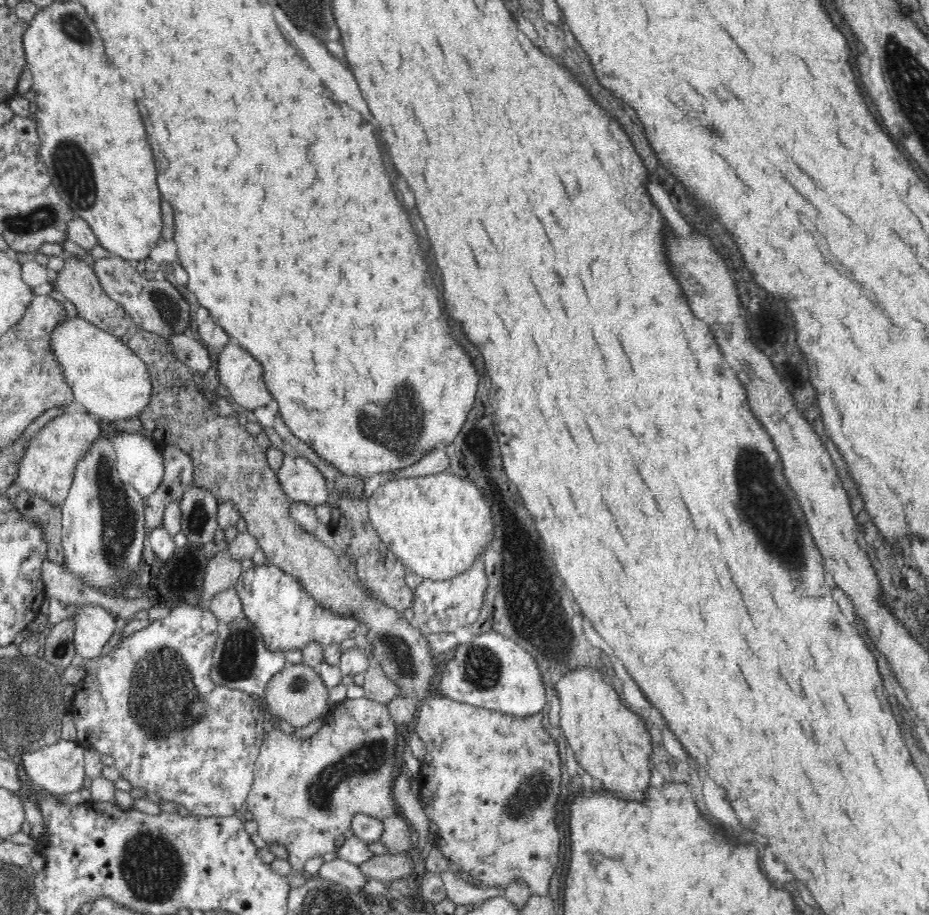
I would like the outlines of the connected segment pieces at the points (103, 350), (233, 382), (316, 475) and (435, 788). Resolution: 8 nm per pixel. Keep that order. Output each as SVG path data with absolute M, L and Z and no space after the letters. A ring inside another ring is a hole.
M81 317L59 321L51 335L51 350L72 388L74 401L82 404L101 423L136 420L150 404L152 380L147 365L116 336L98 329Z
M231 338L225 348L219 350L218 380L225 394L232 395L246 410L252 411L274 400L266 388L261 363L236 338Z
M286 455L276 477L291 501L308 503L311 507L324 504L330 496L326 478L320 470L304 456Z
M433 696L426 698L422 704L418 705L415 715L415 731L422 739L426 749L424 759L421 761L421 770L416 774L415 786L417 795L427 810L427 816L433 822L433 830L437 834L438 848L446 860L452 860L454 866L468 872L472 878L478 879L486 886L506 889L511 882L518 880L524 881L533 894L547 896L550 878L552 878L554 869L558 866L558 860L560 860L558 857L560 856L560 832L556 828L554 806L557 802L554 802L554 798L558 798L558 776L560 776L563 767L563 756L556 741L544 729L542 717L542 712L522 718L458 702L448 697Z

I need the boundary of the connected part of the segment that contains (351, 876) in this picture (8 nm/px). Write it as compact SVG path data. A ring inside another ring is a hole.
M342 858L324 862L319 869L318 876L336 884L346 886L354 892L364 894L364 892L358 890L364 888L367 876L360 872L358 865L352 864Z

